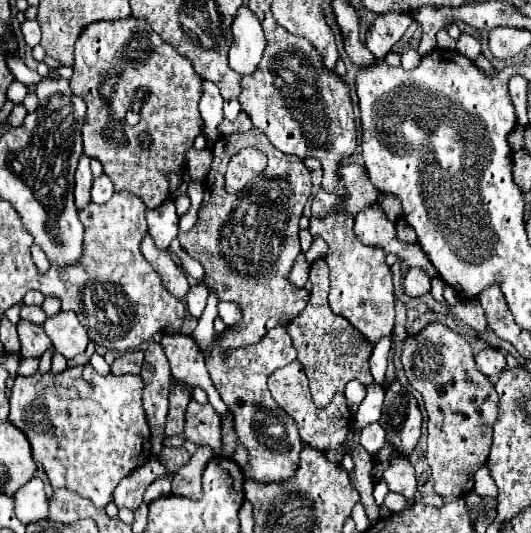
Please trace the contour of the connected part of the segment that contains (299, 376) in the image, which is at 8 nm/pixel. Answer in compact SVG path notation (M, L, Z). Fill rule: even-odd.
M293 361L291 365L281 367L275 373L271 373L267 383L269 383L269 391L271 391L273 399L279 403L279 407L295 419L297 429L299 429L299 437L305 445L311 445L319 451L329 451L329 449L337 449L345 443L345 437L347 437L347 431L349 431L349 425L351 425L351 413L345 405L347 401L345 401L343 393L335 395L333 401L323 409L315 407L315 403L311 399L309 385L307 385L305 371L299 365L299 361Z

